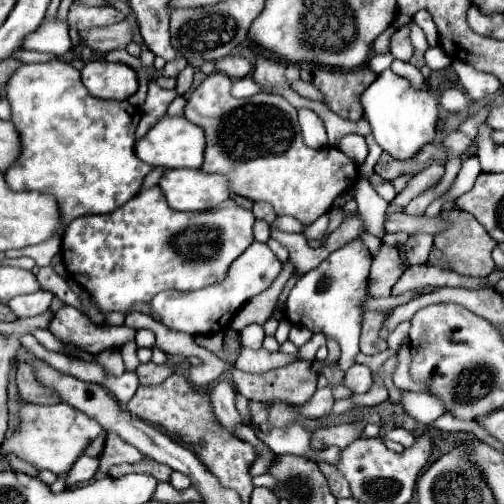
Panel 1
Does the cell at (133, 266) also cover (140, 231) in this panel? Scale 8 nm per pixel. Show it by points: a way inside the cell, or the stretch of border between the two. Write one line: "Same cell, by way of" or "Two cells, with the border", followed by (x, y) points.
Same cell, by way of (135, 266)

